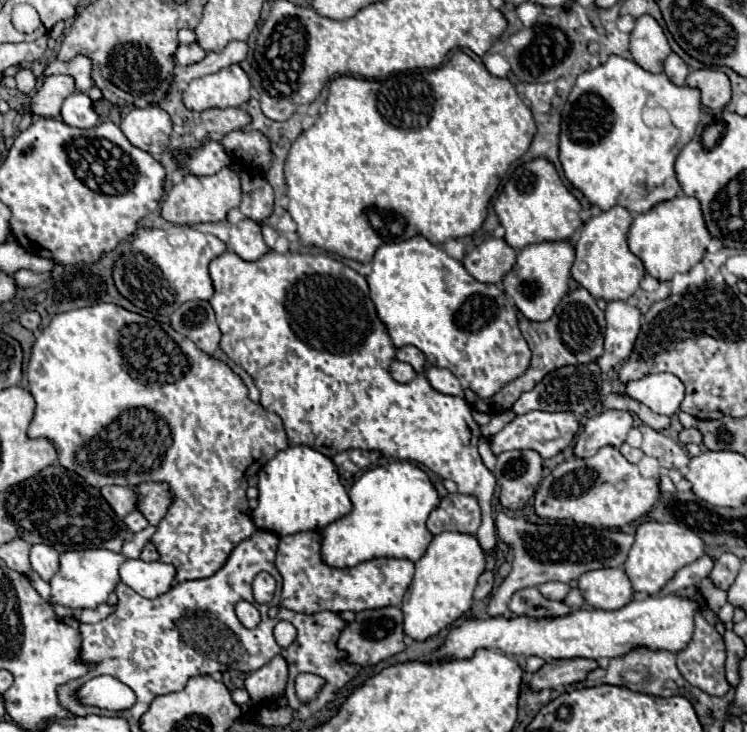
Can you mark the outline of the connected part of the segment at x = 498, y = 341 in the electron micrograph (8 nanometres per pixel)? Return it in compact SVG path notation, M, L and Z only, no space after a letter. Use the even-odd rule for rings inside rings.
M423 236L383 244L377 248L367 284L369 296L377 308L377 316L385 324L393 346L419 348L433 366L451 370L459 378L461 386L473 390L479 398L491 398L509 380L527 370L531 362L531 350L519 332L515 304L495 284L477 282L467 274L459 260L451 258L441 246L431 244Z

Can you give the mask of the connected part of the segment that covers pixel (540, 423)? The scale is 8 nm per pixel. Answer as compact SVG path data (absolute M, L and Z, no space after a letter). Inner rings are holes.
M527 412L515 416L513 422L509 422L501 432L491 436L491 448L495 456L505 450L531 448L537 450L543 458L551 458L561 450L565 450L577 432L579 432L579 424L571 412Z

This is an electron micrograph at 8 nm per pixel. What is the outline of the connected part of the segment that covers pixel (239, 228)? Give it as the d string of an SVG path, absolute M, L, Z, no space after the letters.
M243 218L235 224L231 224L229 236L231 236L231 240L229 240L231 250L237 256L241 256L243 260L259 260L269 250L267 244L263 242L259 224L249 218Z

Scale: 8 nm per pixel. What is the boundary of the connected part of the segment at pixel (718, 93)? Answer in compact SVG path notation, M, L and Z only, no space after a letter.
M693 70L687 76L687 86L701 92L701 102L707 108L725 108L731 100L729 80L719 70Z

